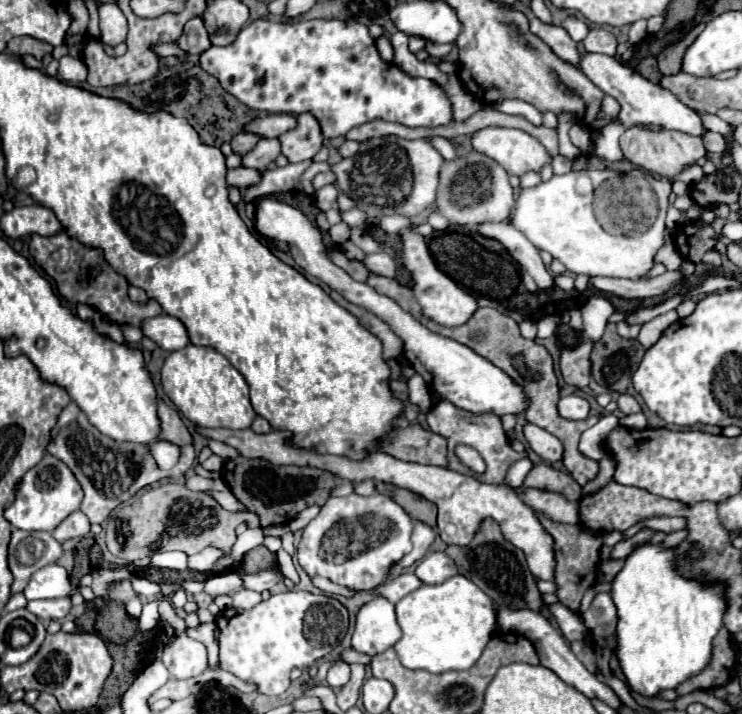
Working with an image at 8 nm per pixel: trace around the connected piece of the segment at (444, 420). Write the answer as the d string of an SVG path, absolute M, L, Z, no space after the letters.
M436 402L432 406L432 410L428 412L428 426L432 432L436 434L442 434L446 440L448 440L448 470L468 470L466 466L460 464L460 460L456 458L454 454L454 446L456 444L466 444L474 450L480 452L480 456L484 458L486 462L486 474L480 474L478 476L478 482L484 482L484 484L502 484L504 482L504 474L508 470L508 466L520 458L526 458L524 452L516 452L512 450L504 430L502 430L502 424L500 424L500 418L496 418L494 414L482 414L482 416L474 416L474 414L464 414L464 410L456 410L456 406L452 406L450 402Z

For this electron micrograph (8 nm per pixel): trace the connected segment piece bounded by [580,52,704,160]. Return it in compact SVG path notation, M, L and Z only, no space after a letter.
M584 52L580 56L580 68L584 70L584 74L596 86L600 86L606 94L614 96L622 104L622 110L618 114L618 122L614 122L612 126L604 126L604 130L600 130L600 134L592 132L592 138L596 142L596 154L600 158L604 158L604 160L624 160L622 150L618 146L618 138L624 130L628 130L634 124L658 124L658 126L664 126L668 130L680 130L680 132L686 132L686 134L692 134L692 136L702 136L704 134L698 112L684 106L672 92L664 90L662 86L644 80L636 70L620 64L614 56Z

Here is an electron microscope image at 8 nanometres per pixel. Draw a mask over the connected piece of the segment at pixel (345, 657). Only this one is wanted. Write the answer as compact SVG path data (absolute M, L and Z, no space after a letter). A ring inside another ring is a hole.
M351 646L344 649L340 659L347 662L348 664L352 663L369 664L372 660L370 656L356 652Z

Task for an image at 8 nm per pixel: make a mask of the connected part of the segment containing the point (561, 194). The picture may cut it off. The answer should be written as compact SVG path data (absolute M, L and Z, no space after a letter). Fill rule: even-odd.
M580 170L564 176L552 176L534 188L520 188L510 224L518 228L538 250L550 252L560 260L568 272L586 276L610 276L610 278L642 278L654 266L654 254L664 244L664 218L668 210L670 182L662 178L648 178L654 190L658 190L658 220L640 236L614 236L604 232L596 222L592 210L592 194L606 180L616 176L612 170Z

